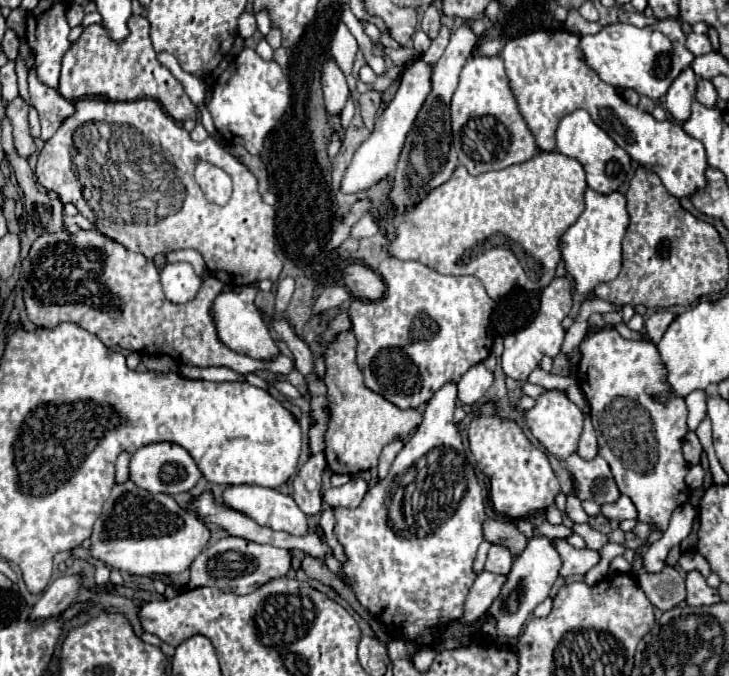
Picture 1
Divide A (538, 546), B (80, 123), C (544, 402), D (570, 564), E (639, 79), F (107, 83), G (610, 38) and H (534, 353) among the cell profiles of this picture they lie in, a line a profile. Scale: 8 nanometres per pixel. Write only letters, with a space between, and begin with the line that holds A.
A
B
C
D
E G
F
H

